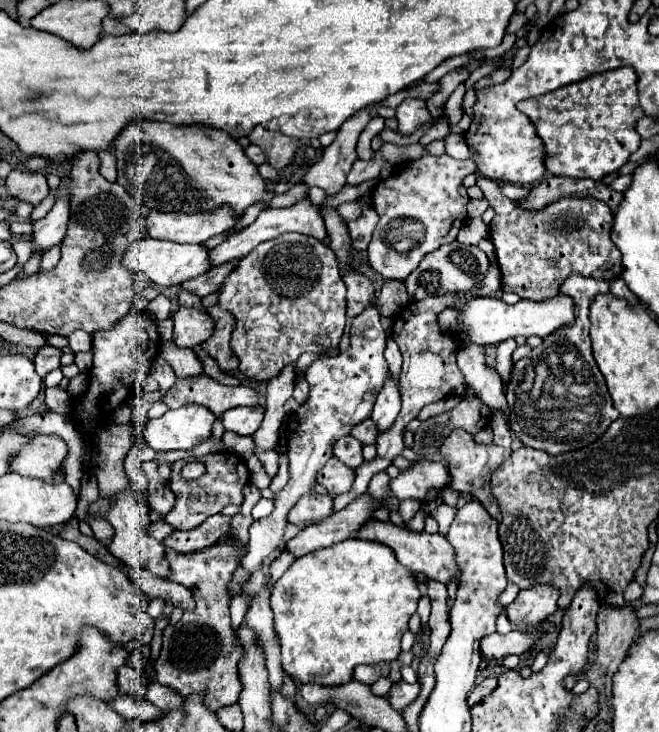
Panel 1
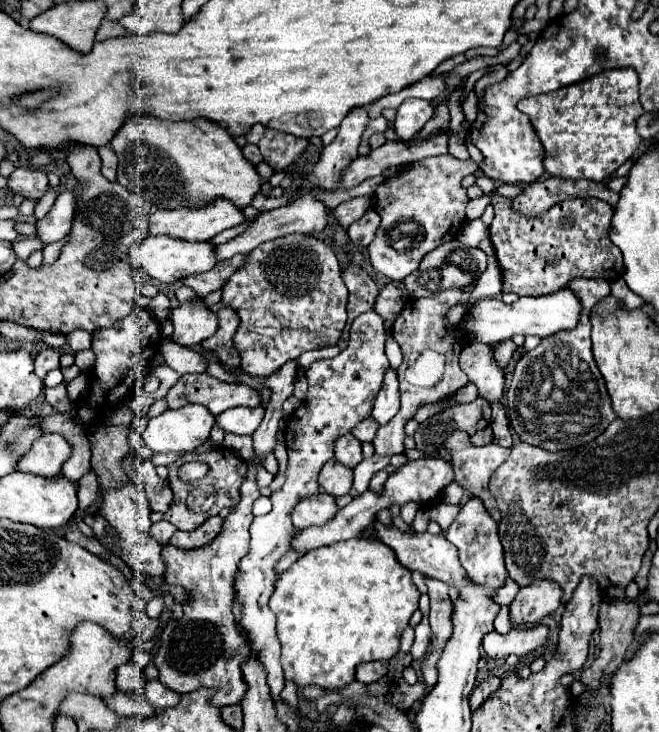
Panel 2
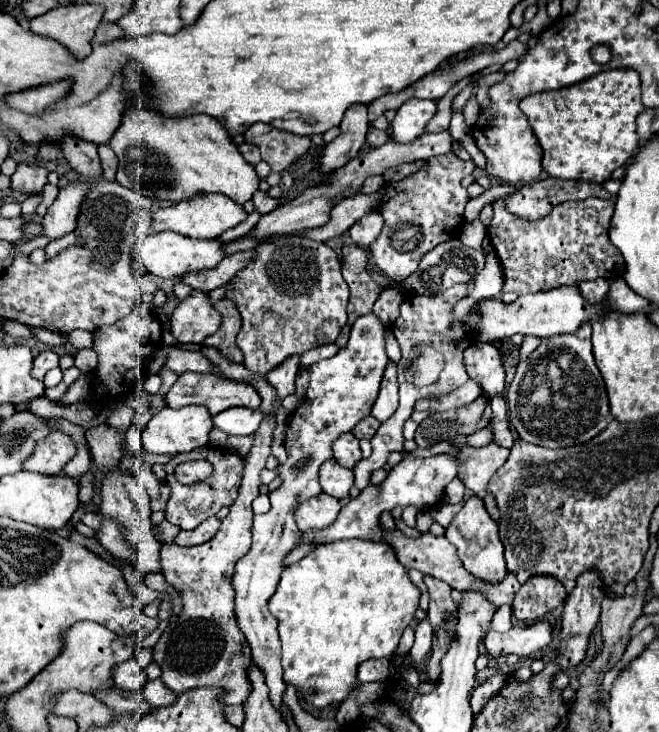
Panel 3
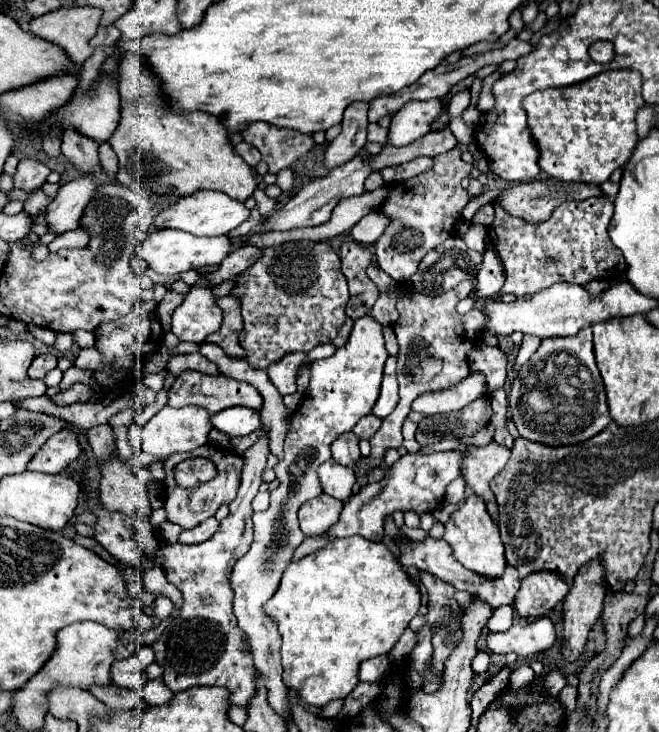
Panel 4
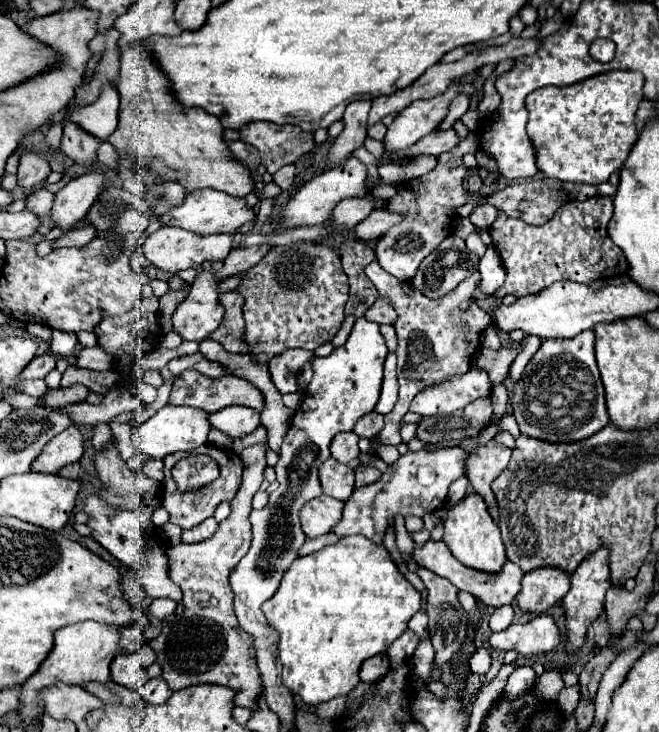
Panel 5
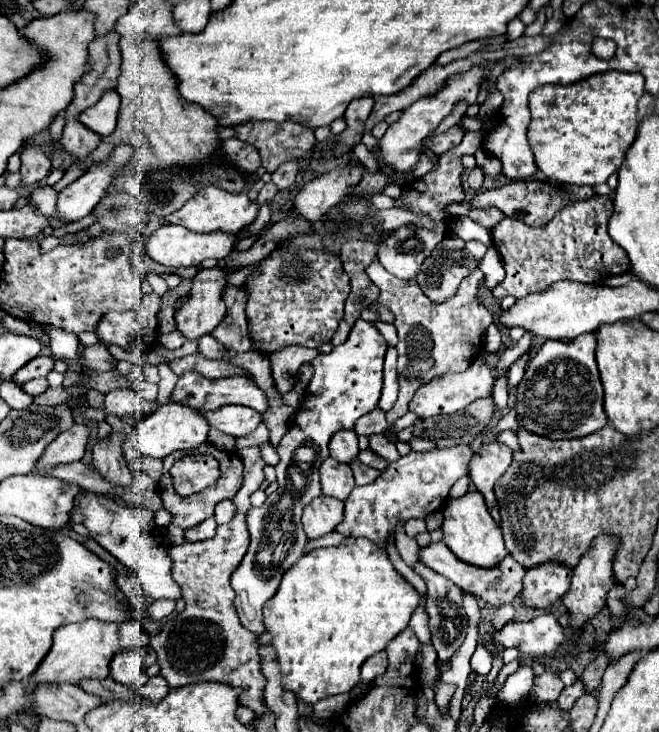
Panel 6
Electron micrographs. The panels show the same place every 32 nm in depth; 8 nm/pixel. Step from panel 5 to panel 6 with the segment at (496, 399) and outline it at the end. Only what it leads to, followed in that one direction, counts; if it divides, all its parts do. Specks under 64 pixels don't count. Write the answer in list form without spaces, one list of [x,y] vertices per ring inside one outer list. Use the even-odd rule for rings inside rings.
[[[504,372],[504,374],[496,380],[496,384],[494,384],[494,394],[492,394],[492,398],[494,398],[494,404],[496,404],[498,410],[502,410],[502,408],[508,404],[508,386],[506,386],[506,380],[508,380],[508,372]]]

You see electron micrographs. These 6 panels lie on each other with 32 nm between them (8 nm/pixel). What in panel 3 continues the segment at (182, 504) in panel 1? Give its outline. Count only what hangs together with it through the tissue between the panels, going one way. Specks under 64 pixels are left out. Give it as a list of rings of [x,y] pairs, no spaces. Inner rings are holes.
[[[204,446],[204,448],[196,448],[188,454],[176,454],[164,468],[166,468],[166,484],[170,486],[170,500],[168,500],[168,506],[166,506],[166,520],[180,526],[182,530],[190,530],[190,528],[196,528],[198,524],[202,524],[206,518],[210,516],[216,516],[216,512],[222,508],[222,506],[230,506],[234,500],[236,500],[236,494],[238,494],[238,486],[240,486],[240,480],[242,480],[242,458],[226,448],[214,448],[214,446]],[[194,458],[202,458],[202,460],[208,460],[212,462],[214,466],[214,474],[200,482],[200,484],[194,484],[194,486],[182,486],[176,482],[174,478],[174,468],[180,464],[180,462],[186,462],[186,460],[194,460]]]

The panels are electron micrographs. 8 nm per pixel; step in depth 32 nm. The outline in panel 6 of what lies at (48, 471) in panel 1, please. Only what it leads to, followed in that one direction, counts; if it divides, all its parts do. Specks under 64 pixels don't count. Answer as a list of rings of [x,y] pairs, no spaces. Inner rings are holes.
[[[76,422],[72,428],[56,436],[56,440],[46,448],[36,468],[52,468],[52,464],[66,464],[66,462],[82,460],[86,452],[88,436],[90,436],[90,426],[84,422],[80,424]]]

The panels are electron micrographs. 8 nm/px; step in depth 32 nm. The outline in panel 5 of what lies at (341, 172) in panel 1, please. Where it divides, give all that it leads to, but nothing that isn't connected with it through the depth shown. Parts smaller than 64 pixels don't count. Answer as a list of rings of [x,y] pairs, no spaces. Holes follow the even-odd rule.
[[[356,100],[356,102],[348,104],[348,108],[344,112],[344,118],[342,118],[346,128],[334,140],[334,144],[330,148],[330,154],[328,154],[332,164],[340,164],[358,146],[362,146],[362,142],[366,138],[366,120],[368,120],[370,106],[372,106],[372,100]]]

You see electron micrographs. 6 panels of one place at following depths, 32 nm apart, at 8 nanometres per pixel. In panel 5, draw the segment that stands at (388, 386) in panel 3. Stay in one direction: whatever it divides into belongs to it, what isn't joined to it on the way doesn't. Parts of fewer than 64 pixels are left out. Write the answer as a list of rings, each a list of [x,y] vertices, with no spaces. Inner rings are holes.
[[[388,352],[386,364],[384,364],[384,382],[382,382],[382,394],[376,404],[376,412],[386,414],[394,408],[398,400],[398,380],[396,380],[396,352]]]

